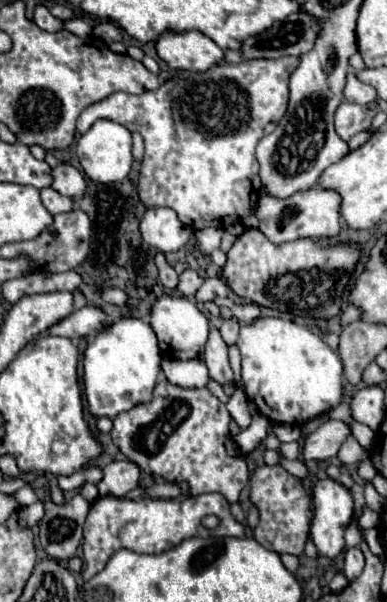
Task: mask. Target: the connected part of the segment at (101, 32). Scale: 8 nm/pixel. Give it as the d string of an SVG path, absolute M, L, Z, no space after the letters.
M103 21L93 29L93 35L99 37L105 43L113 43L113 41L121 41L121 29L111 23L111 21Z

